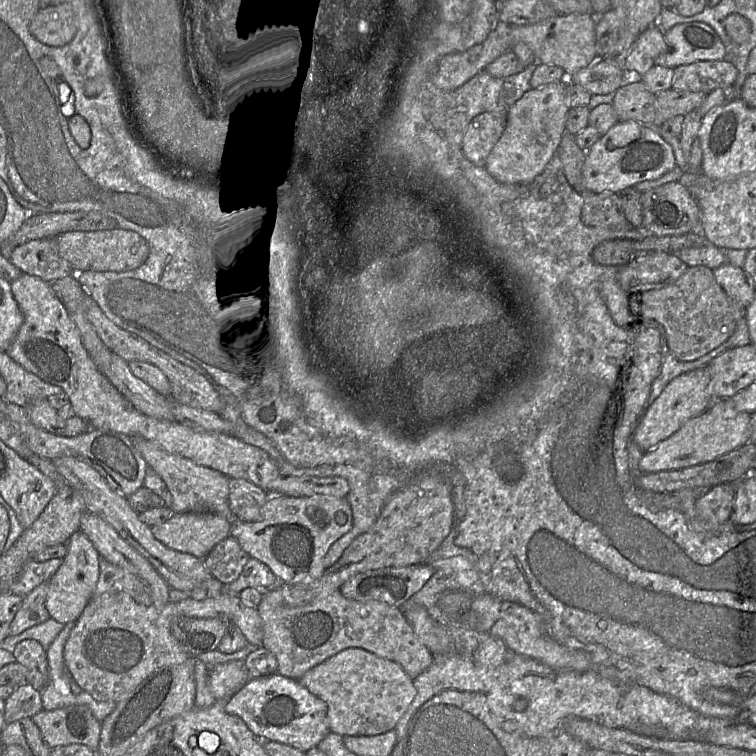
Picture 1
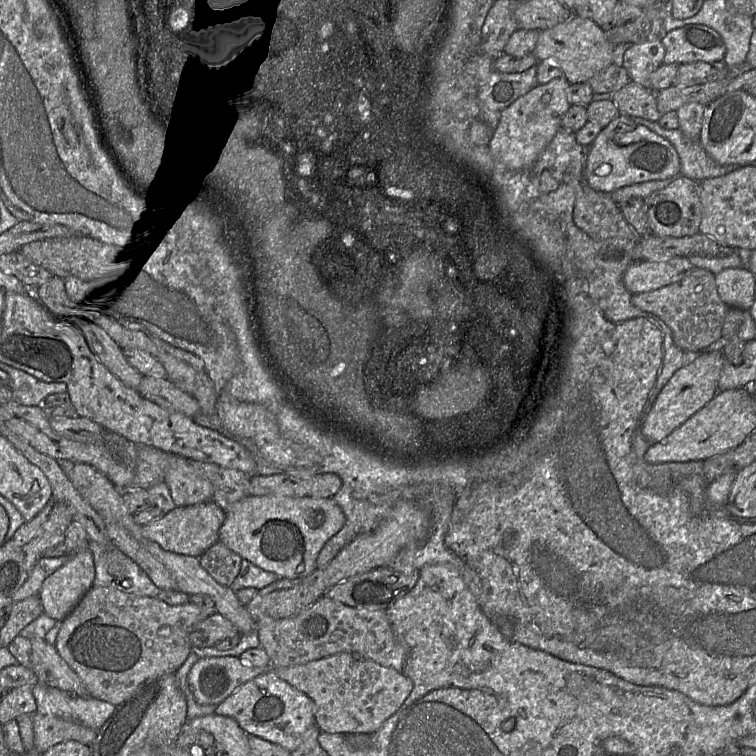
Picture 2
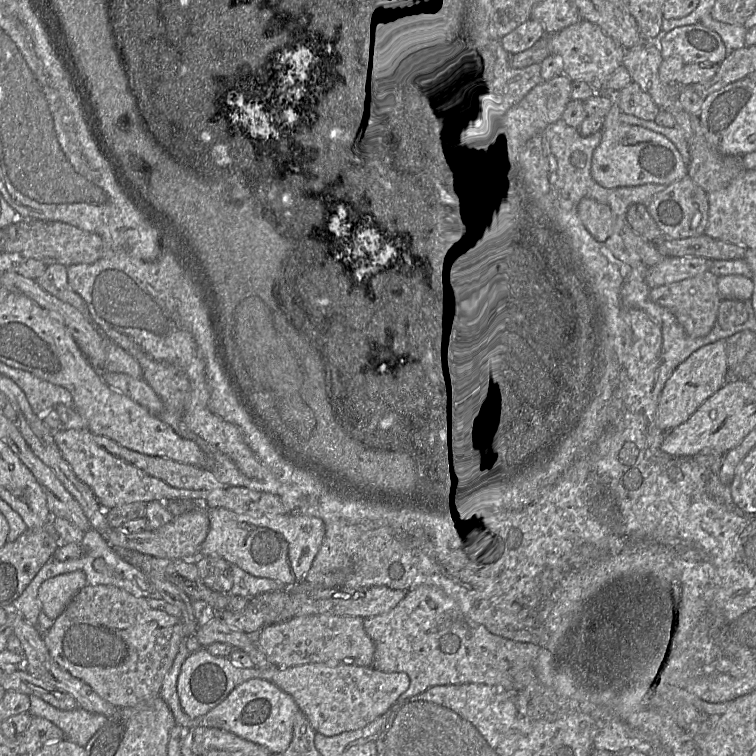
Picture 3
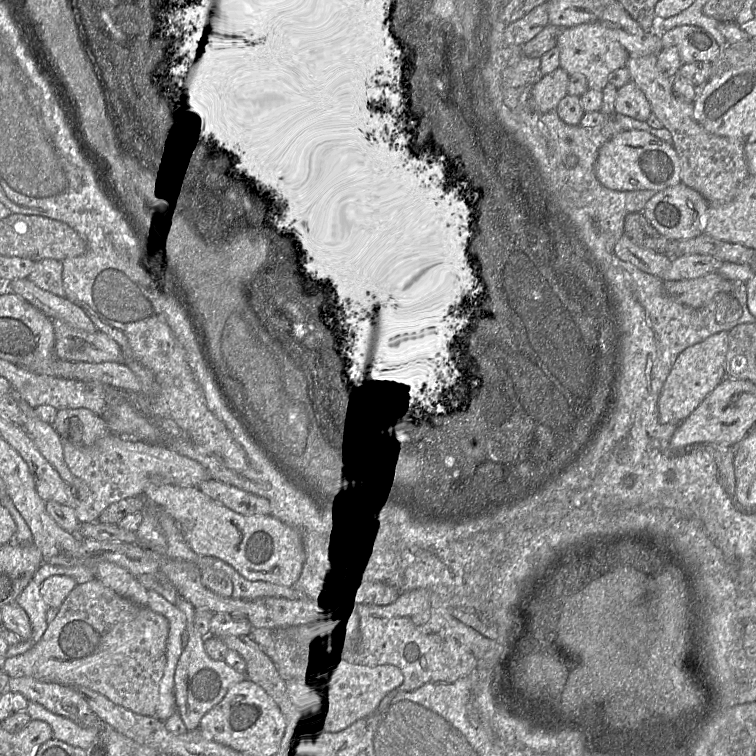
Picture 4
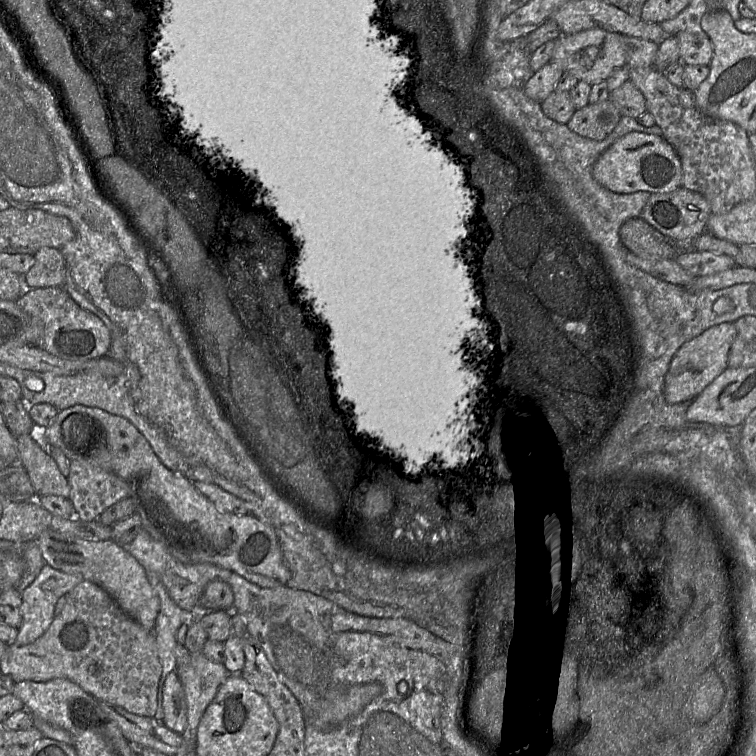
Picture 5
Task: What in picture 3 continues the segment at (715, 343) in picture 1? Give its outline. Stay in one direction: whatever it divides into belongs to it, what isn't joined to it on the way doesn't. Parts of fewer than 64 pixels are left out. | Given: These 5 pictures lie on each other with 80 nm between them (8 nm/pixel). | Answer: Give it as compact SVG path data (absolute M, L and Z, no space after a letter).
M709 270L685 280L651 288L649 295L654 303L669 309L691 337L702 337L711 331L722 300L718 277Z

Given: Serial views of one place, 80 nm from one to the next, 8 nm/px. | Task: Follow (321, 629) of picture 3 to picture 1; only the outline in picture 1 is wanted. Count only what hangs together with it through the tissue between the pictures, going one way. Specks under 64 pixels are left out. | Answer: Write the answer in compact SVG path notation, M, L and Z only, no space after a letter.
M278 580L278 586L277 587L273 587L273 588L270 588L268 590L265 590L264 591L264 596L262 598L262 601L261 603L259 604L259 606L257 607L257 610L259 612L259 615L262 619L262 622L263 622L263 631L264 631L264 635L263 635L263 641L262 641L262 647L264 647L265 649L269 650L277 659L277 673L282 675L282 676L285 676L285 677L288 677L288 678L292 678L292 679L299 679L301 678L307 671L309 671L310 669L312 669L313 667L321 664L322 662L324 662L325 660L327 660L328 658L334 656L335 654L345 650L345 649L348 649L348 648L361 648L361 649L364 649L370 653L373 653L375 654L376 656L380 657L380 658L384 658L384 659L388 659L388 660L391 660L391 661L394 661L396 663L398 663L402 669L407 673L407 675L414 679L416 678L418 675L420 675L423 671L425 671L430 665L431 663L433 662L433 654L422 644L422 642L419 640L419 638L416 636L416 634L414 633L411 625L408 623L408 621L406 620L402 610L401 610L401 606L400 607L395 607L395 606L390 606L386 603L383 603L383 602L380 602L380 601L376 601L376 600L369 600L369 601L364 601L364 602L360 602L360 601L355 601L355 600L351 600L351 599L348 599L348 598L345 598L340 592L339 590L337 591L334 591L332 592L331 594L328 594L327 596L325 597L322 597L322 598L319 598L319 599L315 599L314 601L304 605L304 606L299 606L299 607L291 607L291 606L288 606L283 597L282 597L282 594L281 594L281 591L280 591L280 588L279 588L279 585L282 583L280 580Z

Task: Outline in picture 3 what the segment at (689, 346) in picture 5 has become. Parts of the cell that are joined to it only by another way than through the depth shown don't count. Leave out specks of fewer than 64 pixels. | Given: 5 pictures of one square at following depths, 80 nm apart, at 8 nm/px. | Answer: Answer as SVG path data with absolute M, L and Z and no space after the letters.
M725 339L702 346L681 362L665 383L657 405L656 425L669 432L685 422L729 378Z

